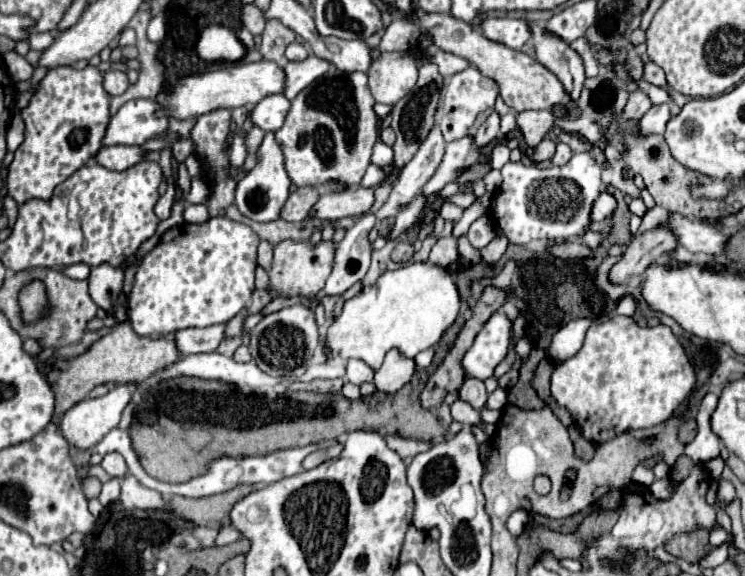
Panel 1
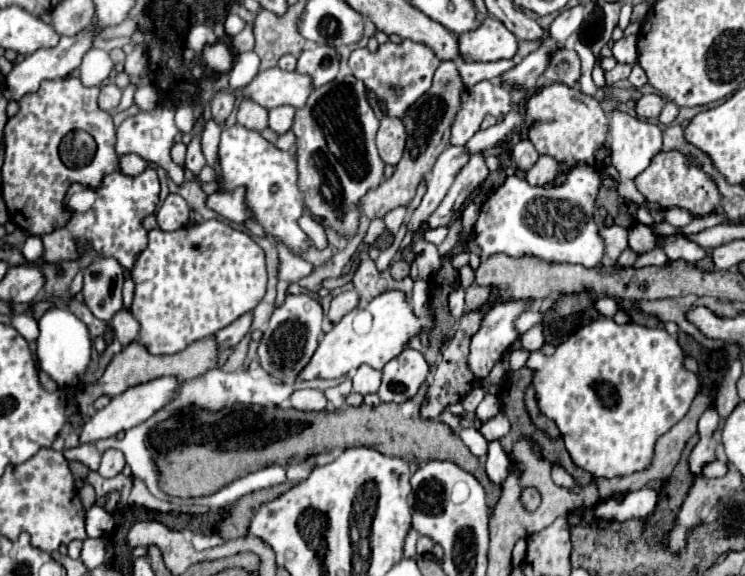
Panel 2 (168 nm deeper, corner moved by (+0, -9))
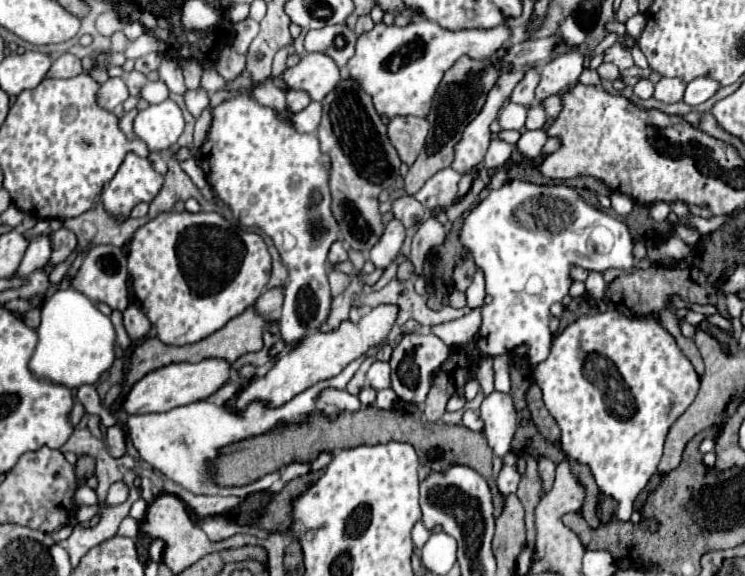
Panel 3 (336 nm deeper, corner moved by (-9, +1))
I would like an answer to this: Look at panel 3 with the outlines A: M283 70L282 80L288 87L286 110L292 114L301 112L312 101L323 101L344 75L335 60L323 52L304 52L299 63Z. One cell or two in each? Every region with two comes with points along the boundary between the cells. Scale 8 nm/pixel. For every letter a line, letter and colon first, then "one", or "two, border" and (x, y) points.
A: two, border (288, 89), (304, 90), (312, 100)

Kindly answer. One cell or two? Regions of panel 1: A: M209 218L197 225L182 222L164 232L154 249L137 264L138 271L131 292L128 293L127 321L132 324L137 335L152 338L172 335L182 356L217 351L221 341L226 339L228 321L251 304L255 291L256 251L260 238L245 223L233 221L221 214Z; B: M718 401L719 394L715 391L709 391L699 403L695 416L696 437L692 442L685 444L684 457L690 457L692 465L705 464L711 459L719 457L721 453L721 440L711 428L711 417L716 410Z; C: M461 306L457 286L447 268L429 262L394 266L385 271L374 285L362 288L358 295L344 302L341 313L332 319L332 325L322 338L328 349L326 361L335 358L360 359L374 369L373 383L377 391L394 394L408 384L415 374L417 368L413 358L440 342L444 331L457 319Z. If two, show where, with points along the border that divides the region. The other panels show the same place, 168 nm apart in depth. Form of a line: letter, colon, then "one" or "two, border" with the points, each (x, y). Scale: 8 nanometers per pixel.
A: two, border (226, 324), (220, 322), (201, 327), (190, 326), (171, 334)
B: one
C: two, border (412, 358), (393, 347), (383, 357), (381, 364), (375, 372)

